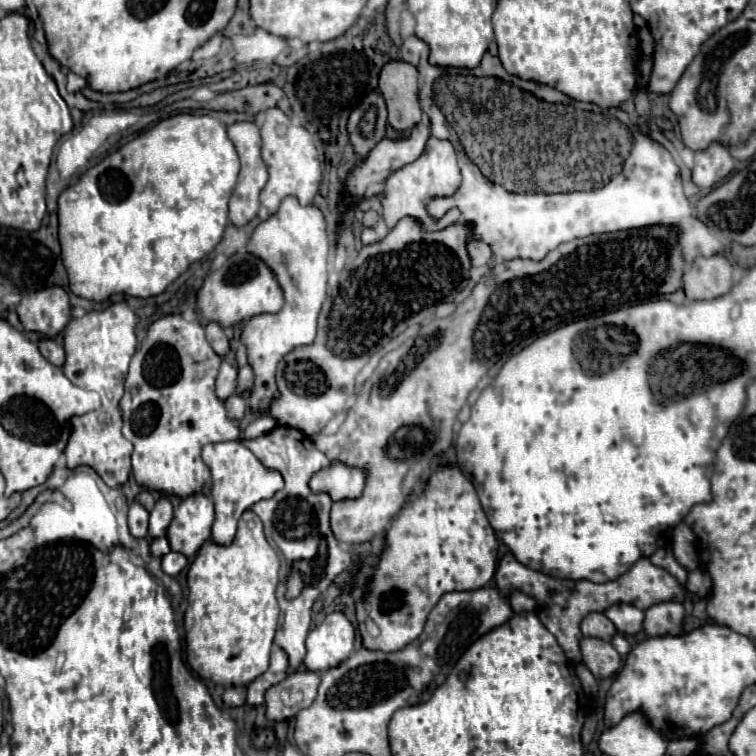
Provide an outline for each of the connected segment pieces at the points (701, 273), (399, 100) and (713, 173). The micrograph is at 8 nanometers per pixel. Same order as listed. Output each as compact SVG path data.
M698 257L684 273L684 293L688 301L714 299L732 289L734 267L722 257Z
M390 61L380 71L378 87L388 107L388 123L394 131L408 135L408 129L422 121L416 67L410 63Z
M710 143L706 149L696 151L694 159L696 165L692 169L692 181L702 189L714 187L734 169L734 159L728 147L722 143Z

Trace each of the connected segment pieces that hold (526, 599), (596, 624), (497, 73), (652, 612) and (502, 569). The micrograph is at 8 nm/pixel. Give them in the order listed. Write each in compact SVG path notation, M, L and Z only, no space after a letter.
M520 591L510 593L510 603L512 603L512 609L516 613L532 612L538 606L534 598L520 593Z
M590 613L582 621L582 633L584 637L596 637L602 641L610 641L616 635L614 623L604 613Z
M486 53L484 59L482 59L482 63L474 69L474 75L476 77L500 77L500 79L506 79L508 73L500 65L498 57L492 57L490 53Z
M664 601L646 609L644 631L650 637L660 635L684 635L684 605L676 601Z
M506 553L496 569L496 587L508 595L512 589L520 589L524 593L530 591L528 587L528 567L522 565L520 561L516 561L516 557L512 553Z

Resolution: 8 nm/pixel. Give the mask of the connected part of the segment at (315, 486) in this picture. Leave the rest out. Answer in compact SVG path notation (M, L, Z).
M334 459L326 469L320 469L310 477L308 487L314 493L328 493L332 501L358 499L364 491L366 479L368 479L366 469L348 467L346 463Z

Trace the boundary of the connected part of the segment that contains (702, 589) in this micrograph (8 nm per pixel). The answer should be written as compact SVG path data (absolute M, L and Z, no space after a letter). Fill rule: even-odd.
M694 569L688 573L688 581L686 581L686 589L690 593L696 593L700 597L706 597L710 593L710 579L708 579L708 573L702 571L702 569Z

